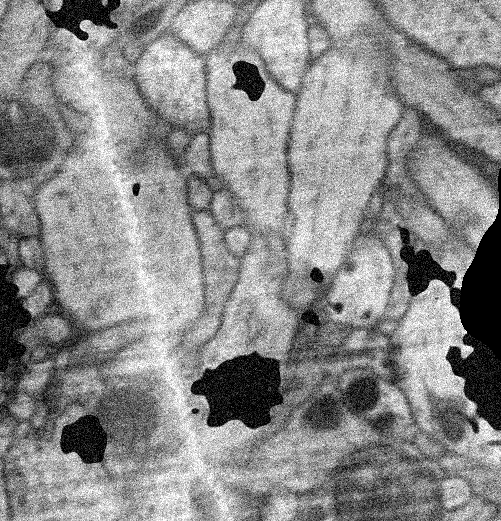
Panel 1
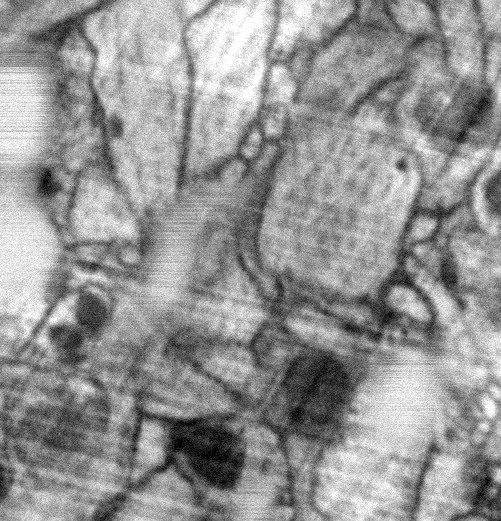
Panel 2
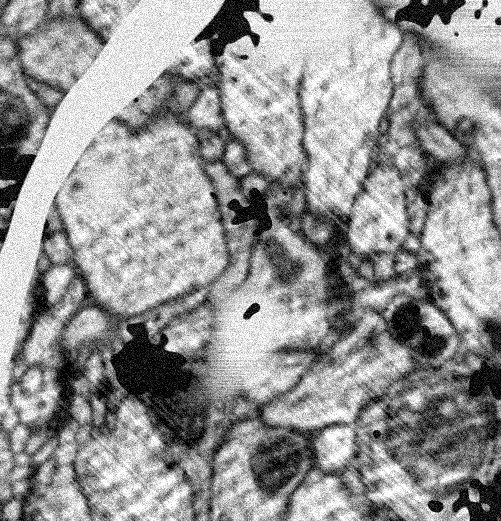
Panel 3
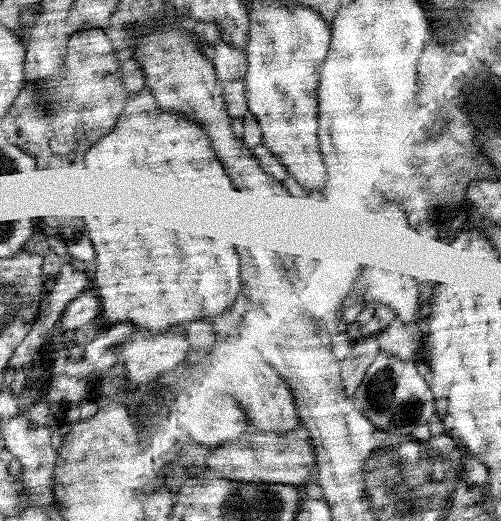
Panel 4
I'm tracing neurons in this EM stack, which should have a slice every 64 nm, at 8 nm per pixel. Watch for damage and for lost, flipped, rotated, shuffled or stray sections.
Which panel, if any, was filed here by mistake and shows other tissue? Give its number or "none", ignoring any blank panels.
none

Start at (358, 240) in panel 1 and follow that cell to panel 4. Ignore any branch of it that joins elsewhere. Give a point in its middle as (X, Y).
(384, 279)

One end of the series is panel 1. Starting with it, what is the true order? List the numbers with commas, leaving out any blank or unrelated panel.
1, 3, 2, 4

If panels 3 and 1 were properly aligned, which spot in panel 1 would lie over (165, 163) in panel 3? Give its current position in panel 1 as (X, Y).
(152, 206)

